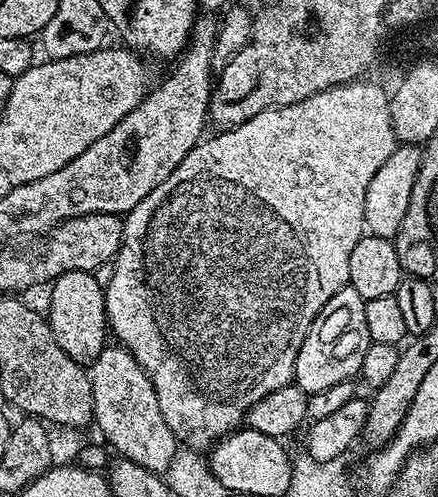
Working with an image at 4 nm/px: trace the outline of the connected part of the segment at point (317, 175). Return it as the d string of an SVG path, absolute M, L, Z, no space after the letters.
M356 80L354 82L343 82L340 86L330 86L305 100L294 102L292 106L275 106L271 110L257 112L257 116L245 120L245 124L224 129L219 132L216 138L204 137L198 146L191 149L189 156L185 156L185 160L181 160L179 167L169 176L165 176L165 180L161 180L161 184L157 184L157 188L153 188L153 192L149 192L149 196L145 196L145 200L141 200L141 204L137 204L137 208L133 208L123 218L123 239L119 245L118 252L114 256L113 265L110 267L110 270L112 269L111 279L106 279L105 282L107 325L114 341L118 345L124 346L149 376L149 380L157 392L157 404L161 404L161 416L165 416L165 424L169 424L169 428L180 443L186 444L192 450L198 452L210 451L223 435L240 429L244 425L247 410L253 408L253 404L257 404L257 400L269 396L269 392L292 385L295 376L297 352L301 352L301 344L305 340L313 320L319 315L323 305L333 296L337 296L337 292L341 292L341 288L345 288L349 284L349 256L353 253L357 240L361 240L365 236L365 227L363 225L365 220L365 192L369 190L369 180L373 180L373 176L377 176L377 168L381 168L381 164L385 164L385 160L389 160L389 156L395 151L397 145L393 124L389 116L388 91L386 89L383 91L375 82L363 81Z

